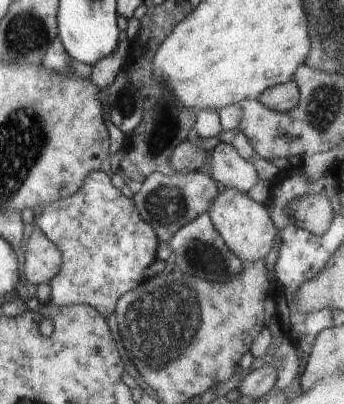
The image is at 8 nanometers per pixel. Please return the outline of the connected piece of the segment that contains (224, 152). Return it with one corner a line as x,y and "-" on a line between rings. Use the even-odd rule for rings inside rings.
219,143
210,151
211,177
217,184
226,188
236,188
248,194
259,179
256,169
245,158
242,158
232,144

